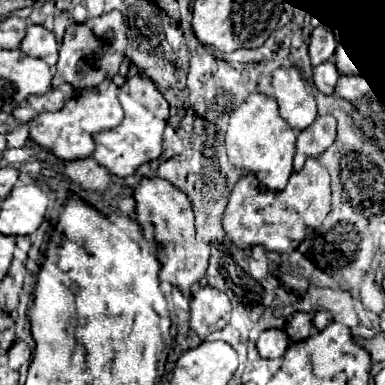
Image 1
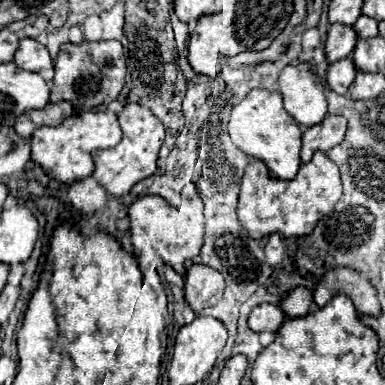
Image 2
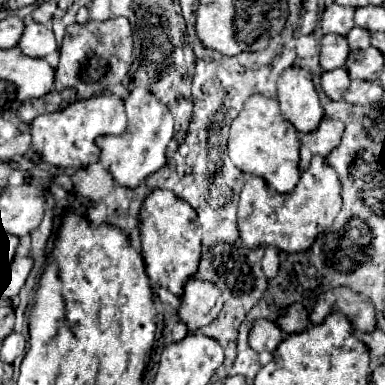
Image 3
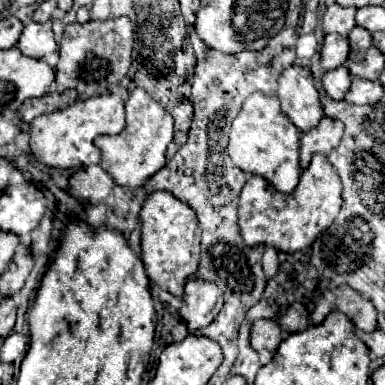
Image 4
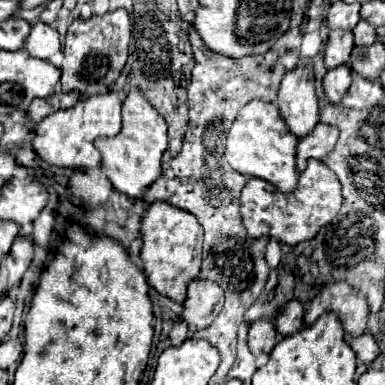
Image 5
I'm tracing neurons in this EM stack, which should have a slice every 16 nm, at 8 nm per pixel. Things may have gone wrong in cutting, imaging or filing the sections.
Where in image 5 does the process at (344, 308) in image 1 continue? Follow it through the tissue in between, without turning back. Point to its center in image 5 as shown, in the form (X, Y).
(354, 313)

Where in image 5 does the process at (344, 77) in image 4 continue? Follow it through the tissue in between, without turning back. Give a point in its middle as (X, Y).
(337, 83)

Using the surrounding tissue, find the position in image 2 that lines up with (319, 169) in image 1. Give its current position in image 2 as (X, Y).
(328, 164)

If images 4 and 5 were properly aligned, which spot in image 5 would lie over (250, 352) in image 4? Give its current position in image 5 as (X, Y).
(247, 355)

